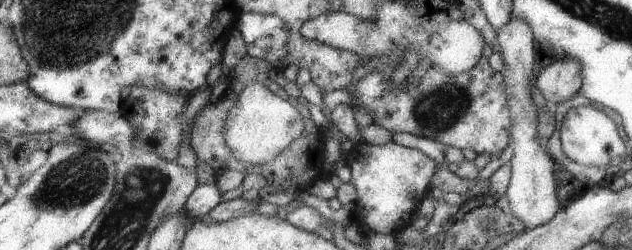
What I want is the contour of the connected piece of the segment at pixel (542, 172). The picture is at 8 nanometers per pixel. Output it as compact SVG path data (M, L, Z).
M511 17L504 27L495 29L495 48L502 56L504 88L507 92L507 107L512 117L510 142L513 153L509 159L509 185L504 193L507 197L510 213L517 217L523 226L535 228L548 223L560 210L557 202L553 170L556 164L540 145L537 134L537 109L530 94L531 76L534 71L535 49L533 48L531 29L525 21Z

